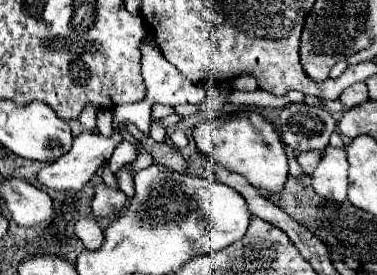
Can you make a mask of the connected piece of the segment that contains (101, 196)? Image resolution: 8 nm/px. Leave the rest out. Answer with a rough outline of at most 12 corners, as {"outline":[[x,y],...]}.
{"outline":[[104,183],[96,187],[94,217],[110,217],[124,209],[126,195]]}

